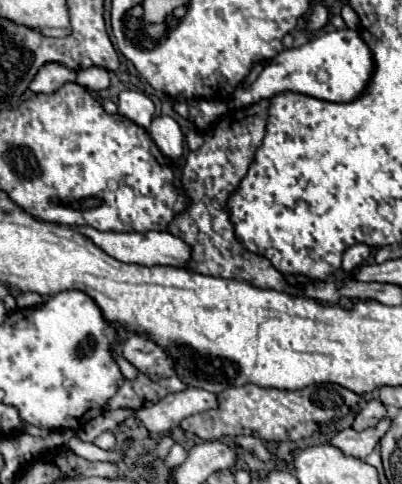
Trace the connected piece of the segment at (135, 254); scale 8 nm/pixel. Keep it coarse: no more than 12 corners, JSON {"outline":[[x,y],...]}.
{"outline":[[73,226],[109,256],[143,266],[187,264],[169,232],[99,232]]}

